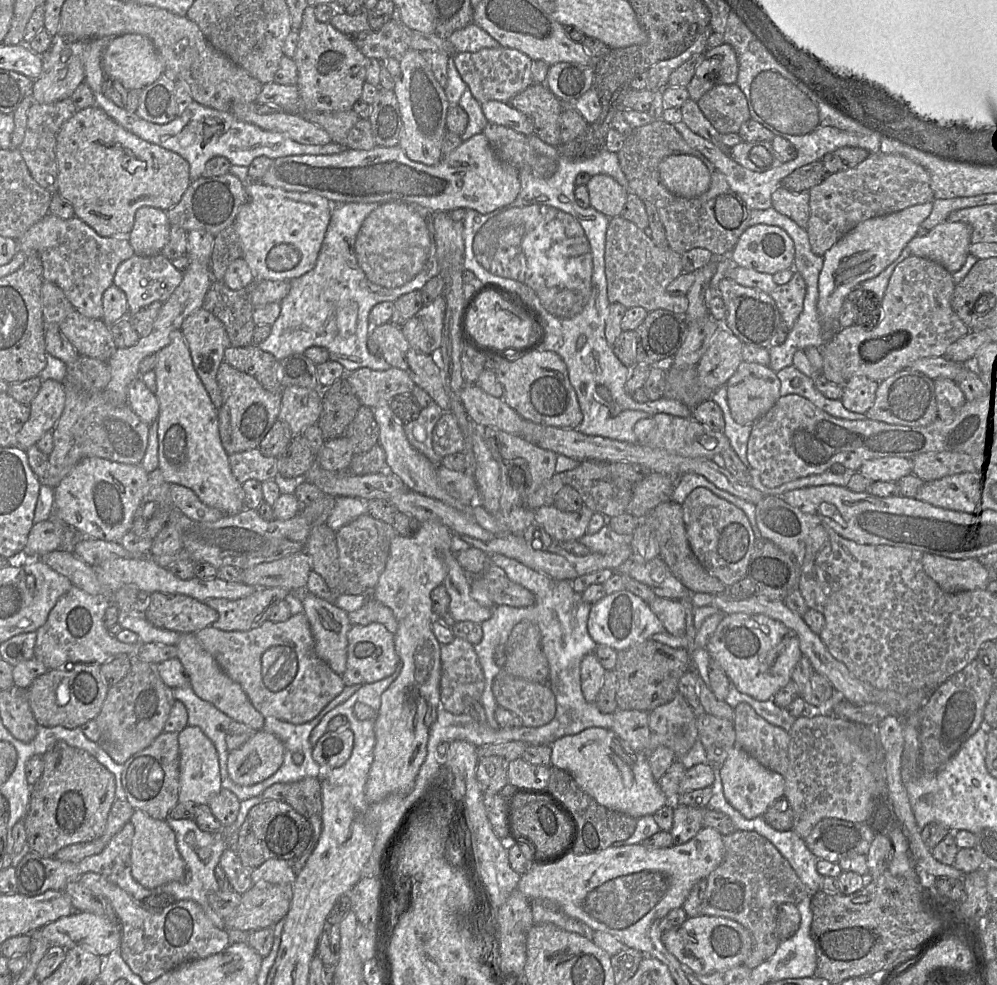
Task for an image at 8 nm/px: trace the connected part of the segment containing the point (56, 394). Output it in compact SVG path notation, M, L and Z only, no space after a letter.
M52 379L42 380L41 387L29 404L30 416L17 434L17 447L26 450L36 445L38 440L48 431L52 431L59 420L65 406L65 385Z

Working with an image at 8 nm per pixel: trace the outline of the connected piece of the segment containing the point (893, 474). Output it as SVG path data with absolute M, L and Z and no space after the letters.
M900 457L874 458L863 462L858 472L873 482L896 482L912 472L912 462Z

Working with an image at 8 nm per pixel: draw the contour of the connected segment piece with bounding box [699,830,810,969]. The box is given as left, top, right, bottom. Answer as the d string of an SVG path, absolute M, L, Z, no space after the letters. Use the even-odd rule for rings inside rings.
M739 831L723 836L725 853L721 864L706 878L706 891L700 905L699 915L719 916L740 923L752 936L752 949L743 965L750 969L769 959L780 942L777 936L777 910L782 904L799 904L810 895L789 862L765 837L754 831Z

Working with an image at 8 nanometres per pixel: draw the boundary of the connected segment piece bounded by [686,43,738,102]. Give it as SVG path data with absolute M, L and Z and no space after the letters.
M730 45L707 49L702 55L703 60L686 87L695 102L716 86L735 84L738 76L737 55Z

